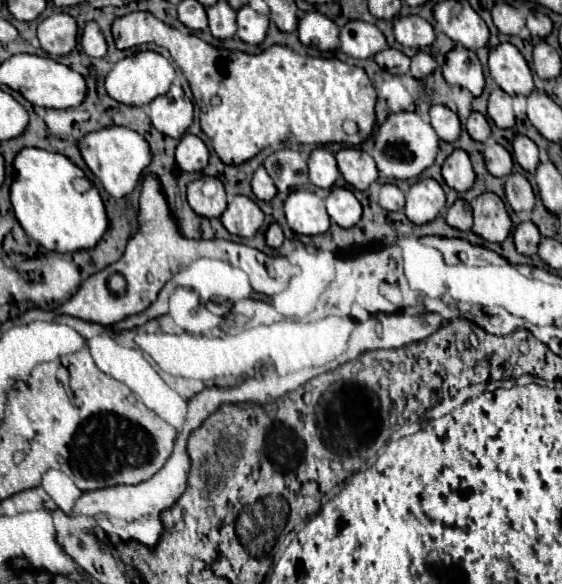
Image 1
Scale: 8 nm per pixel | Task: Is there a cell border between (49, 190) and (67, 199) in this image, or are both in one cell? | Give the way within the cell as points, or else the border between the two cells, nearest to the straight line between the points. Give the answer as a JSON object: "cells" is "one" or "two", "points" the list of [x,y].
{"cells":"one","points":[[58,198]]}

